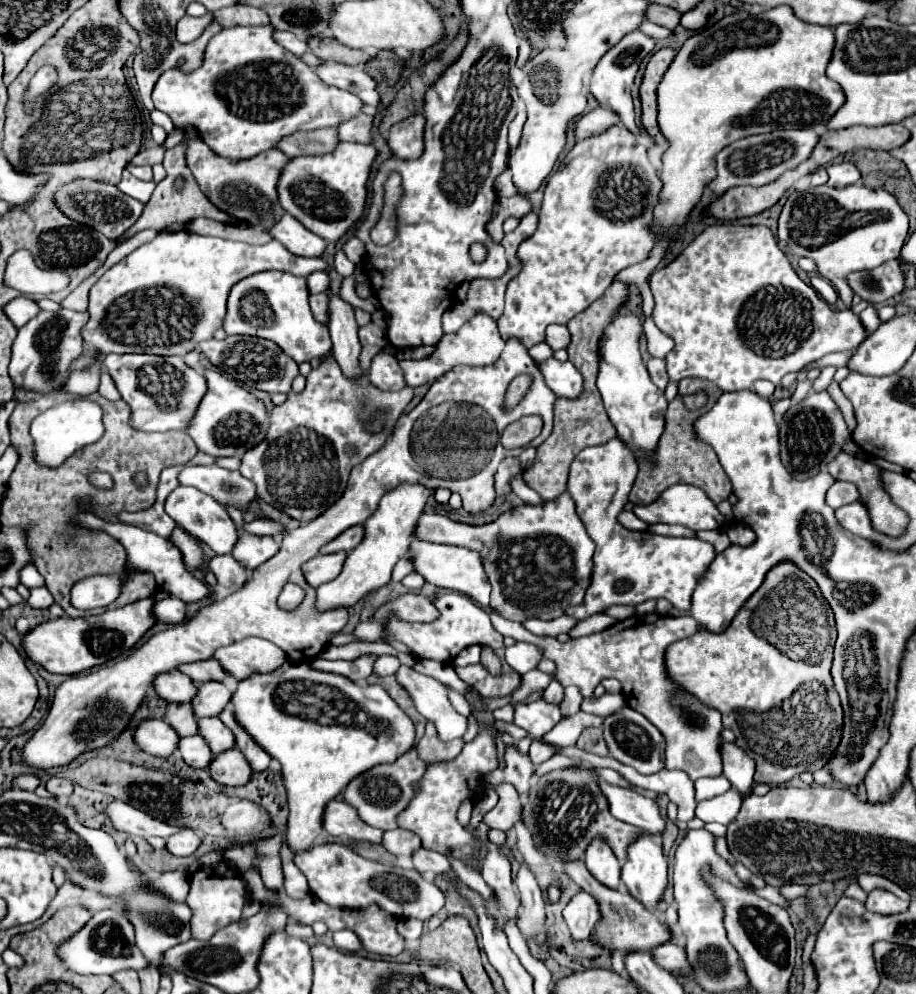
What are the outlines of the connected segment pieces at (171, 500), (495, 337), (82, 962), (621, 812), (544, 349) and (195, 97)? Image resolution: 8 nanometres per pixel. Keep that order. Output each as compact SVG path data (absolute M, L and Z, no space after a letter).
M177 487L165 501L165 511L169 517L175 519L175 523L179 527L183 527L189 533L189 523L191 523L191 533L193 537L197 537L199 541L203 541L205 545L209 545L217 555L225 555L231 553L233 545L239 539L239 533L231 521L231 517L227 515L225 507L221 503L217 503L213 497L201 493L195 487Z
M475 313L457 333L443 335L441 341L437 343L437 349L429 357L417 360L399 360L399 365L403 371L405 383L409 387L419 387L419 385L435 381L437 377L447 373L455 365L471 365L471 367L491 365L499 359L503 345L505 345L505 341L501 338L497 323L487 313Z
M101 909L93 913L87 925L77 931L69 941L63 941L57 947L59 961L75 973L81 975L113 975L121 969L143 969L145 957L133 939L133 925L115 909Z
M599 781L599 785L605 797L609 799L609 809L615 815L615 819L637 825L647 833L663 835L667 827L667 819L661 815L657 801L643 797L635 789L613 787L605 781Z
M537 343L529 349L529 355L535 359L535 361L541 361L541 359L547 359L553 355L553 349L549 349L547 343Z
M231 27L217 33L205 51L203 63L199 69L185 73L177 67L167 69L155 89L153 103L155 109L167 113L171 121L179 127L183 123L193 125L199 131L199 137L221 157L227 159L247 159L265 149L273 149L277 141L295 131L311 131L319 127L335 127L341 121L355 117L361 109L361 99L353 93L325 85L309 65L299 57L283 49L273 41L273 27Z

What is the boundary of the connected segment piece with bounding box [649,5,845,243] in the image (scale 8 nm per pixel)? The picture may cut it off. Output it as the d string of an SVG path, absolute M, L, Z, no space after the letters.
M781 5L781 7L775 7L775 9L769 9L769 11L763 11L759 15L751 15L751 13L731 13L727 17L723 17L721 21L705 27L705 29L699 29L695 35L691 35L683 47L677 51L677 57L673 59L673 65L669 65L669 69L665 71L659 87L657 87L657 101L659 101L659 117L657 117L657 123L659 123L659 129L663 133L663 137L669 141L669 149L665 151L663 155L663 169L661 169L661 175L659 179L663 181L663 189L661 189L661 195L659 195L659 205L655 205L655 211L653 211L653 221L649 225L649 229L657 235L657 241L661 241L667 233L671 233L667 237L669 243L675 243L677 241L677 235L679 231L685 227L691 211L695 209L695 205L701 201L703 197L703 191L705 187L709 185L709 181L713 181L717 177L717 169L715 169L715 157L721 149L725 149L725 145L731 145L733 141L737 139L743 139L743 137L749 137L749 135L757 135L757 133L771 133L775 129L823 129L825 123L829 121L829 117L845 103L845 93L841 89L839 83L827 79L825 75L825 67L831 59L831 49L833 49L833 31L829 27L819 27L819 25L809 25L801 19L797 19L793 15L793 11L787 7L787 5Z

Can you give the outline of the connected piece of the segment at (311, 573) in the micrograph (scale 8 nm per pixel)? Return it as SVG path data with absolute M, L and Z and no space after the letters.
M333 553L333 555L315 555L309 563L303 565L303 575L311 587L319 587L327 581L333 581L337 573L341 573L345 553Z

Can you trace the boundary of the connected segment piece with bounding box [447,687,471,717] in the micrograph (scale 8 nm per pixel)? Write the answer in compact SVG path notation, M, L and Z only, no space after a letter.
M447 687L447 689L449 700L453 707L455 707L455 710L458 713L463 713L465 717L469 717L469 715L471 715L471 707L469 707L469 704L463 695L457 693L457 691L453 691L450 687Z

